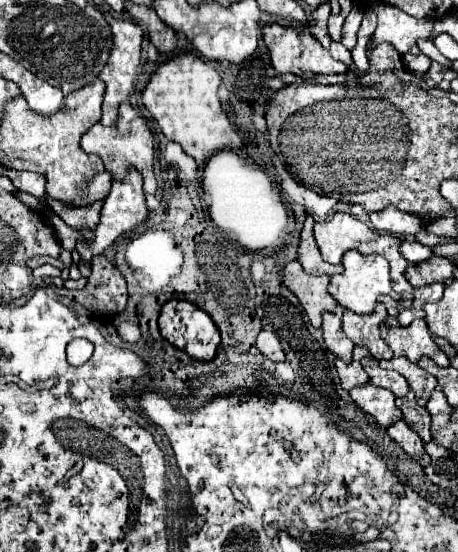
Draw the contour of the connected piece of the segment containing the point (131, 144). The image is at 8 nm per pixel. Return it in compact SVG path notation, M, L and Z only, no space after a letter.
M125 102L123 106L119 106L119 126L107 128L103 124L95 124L93 128L89 128L83 134L81 148L87 154L97 154L103 160L105 170L115 180L123 180L127 176L129 168L139 170L141 176L143 176L143 182L145 182L145 192L147 194L157 194L157 180L155 180L155 172L153 172L153 158L155 158L153 136L151 136L151 130L147 128L145 120L139 116L139 112L135 112L131 108L129 102Z

